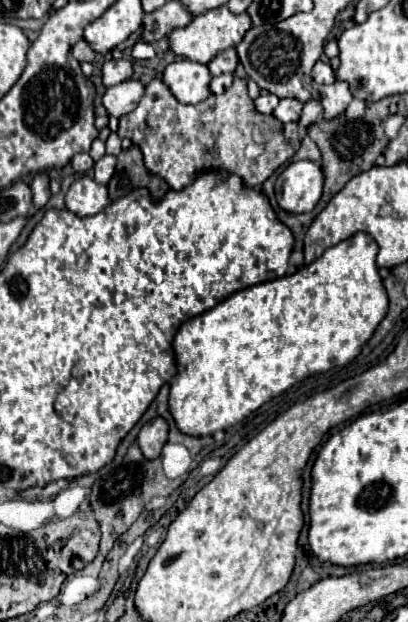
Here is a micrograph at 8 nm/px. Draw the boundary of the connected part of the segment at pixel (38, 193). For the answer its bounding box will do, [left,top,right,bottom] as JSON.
[30,174,50,208]

